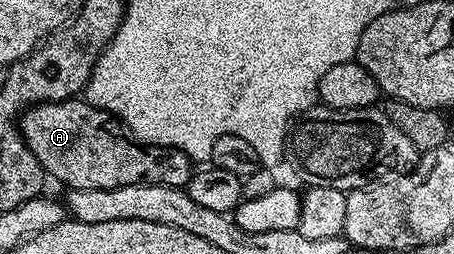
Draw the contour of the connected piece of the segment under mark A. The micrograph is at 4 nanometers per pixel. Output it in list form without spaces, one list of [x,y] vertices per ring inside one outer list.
[[[84,99],[60,100],[35,104],[26,108],[19,117],[21,136],[35,158],[50,177],[53,176],[69,190],[115,190],[119,186],[139,186],[140,184],[158,184],[172,188],[185,188],[195,171],[194,161],[183,150],[161,148],[158,144],[145,144],[123,121],[85,103]]]

